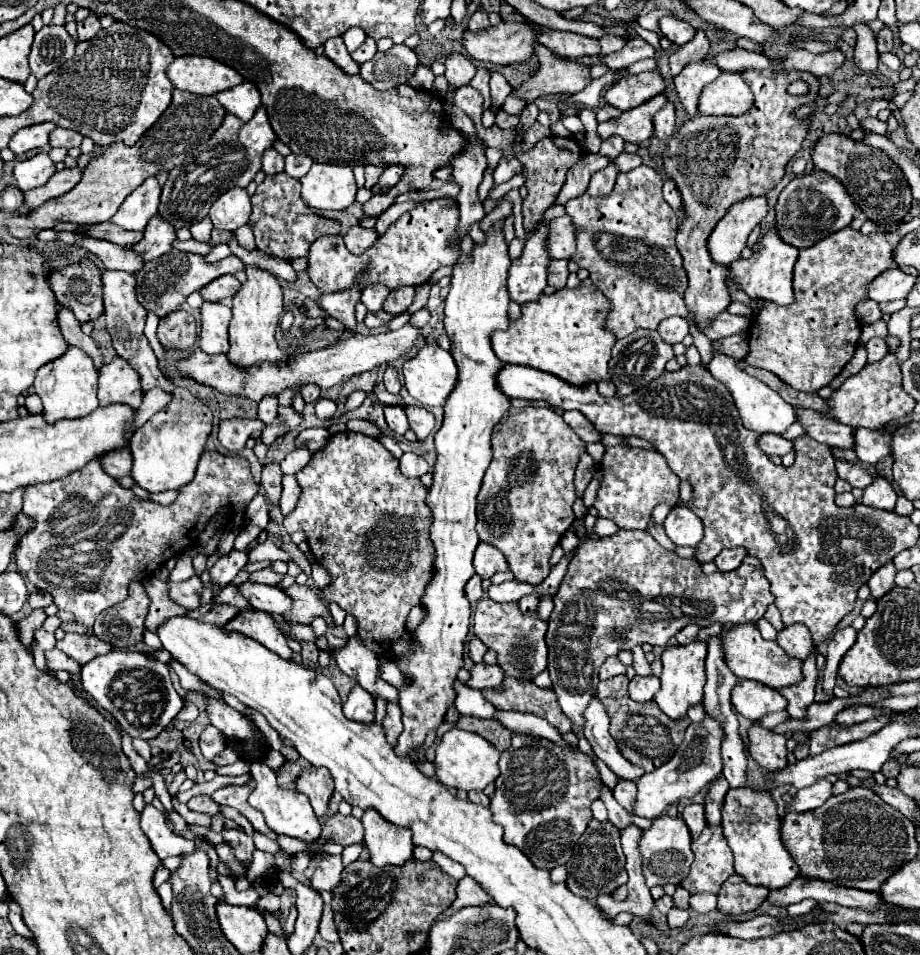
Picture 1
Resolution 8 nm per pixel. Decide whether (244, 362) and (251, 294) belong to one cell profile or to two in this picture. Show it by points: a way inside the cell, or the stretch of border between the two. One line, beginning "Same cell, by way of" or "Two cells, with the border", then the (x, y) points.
Same cell, by way of (255, 328)

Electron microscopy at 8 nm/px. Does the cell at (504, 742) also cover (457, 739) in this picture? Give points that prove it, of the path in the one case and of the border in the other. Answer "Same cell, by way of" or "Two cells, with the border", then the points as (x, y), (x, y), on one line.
Two cells, with the border (438, 737), (442, 737), (452, 728), (475, 732), (488, 740), (501, 753)

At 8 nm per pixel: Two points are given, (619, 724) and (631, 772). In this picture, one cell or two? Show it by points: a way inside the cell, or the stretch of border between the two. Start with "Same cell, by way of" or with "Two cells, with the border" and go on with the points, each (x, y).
Two cells, with the border (603, 702), (604, 708), (610, 717), (610, 734), (616, 740), (622, 756), (632, 762), (632, 764), (640, 766), (645, 773)

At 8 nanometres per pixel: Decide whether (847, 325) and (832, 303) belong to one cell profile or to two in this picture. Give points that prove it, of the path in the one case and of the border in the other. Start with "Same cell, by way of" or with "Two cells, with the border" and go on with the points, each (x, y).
Same cell, by way of (845, 314)

